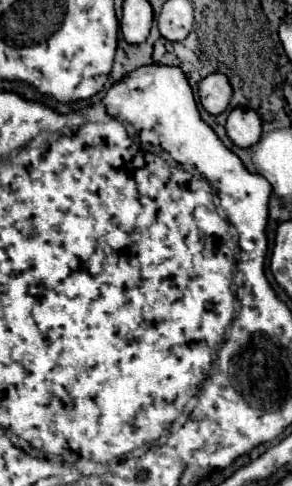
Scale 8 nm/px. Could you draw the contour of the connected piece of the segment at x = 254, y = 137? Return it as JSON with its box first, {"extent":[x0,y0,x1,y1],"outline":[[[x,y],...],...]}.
{"extent":[227,109,261,149],"outline":[[[233,109],[227,117],[227,135],[229,139],[241,147],[247,149],[259,141],[261,135],[261,119],[251,109]]]}

